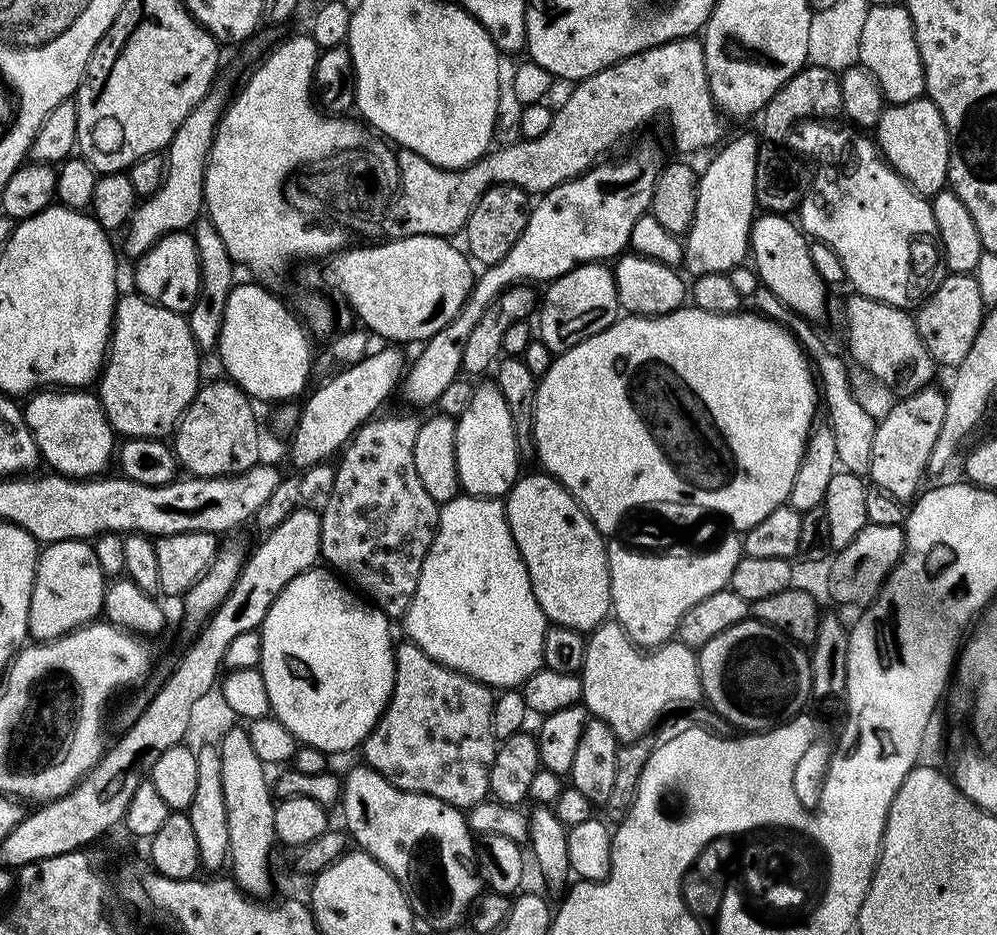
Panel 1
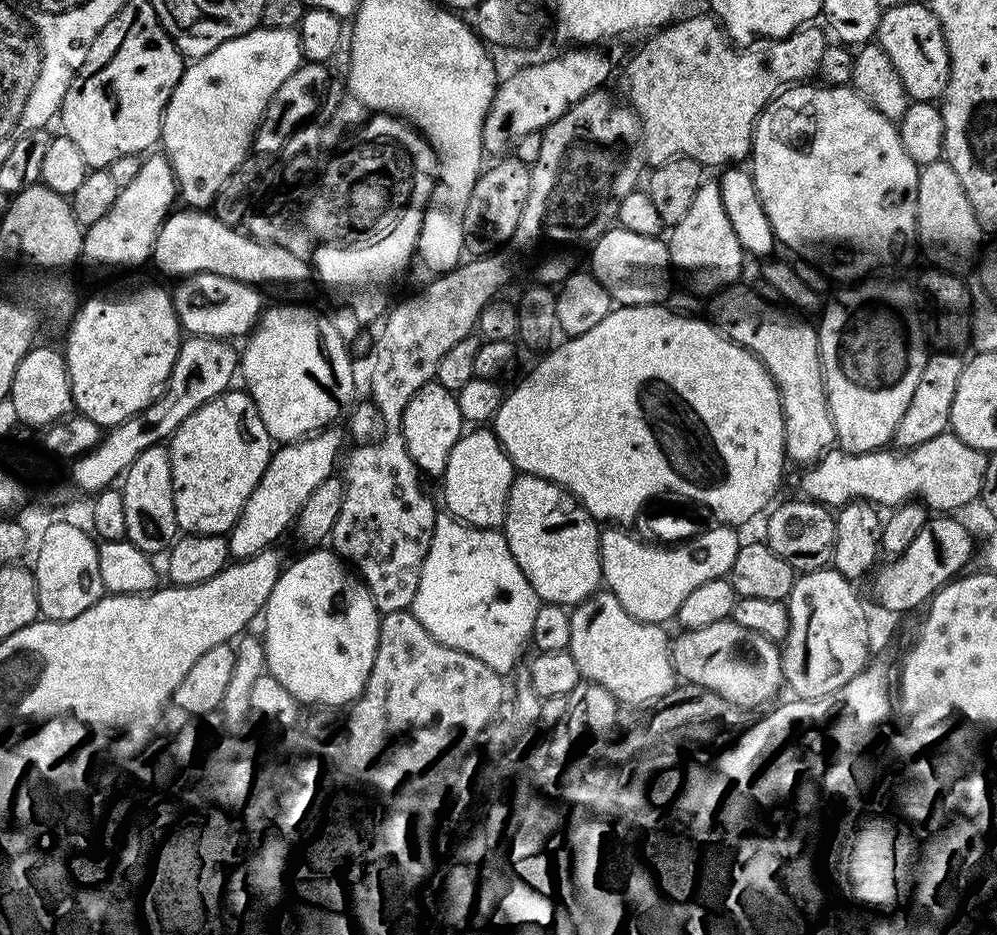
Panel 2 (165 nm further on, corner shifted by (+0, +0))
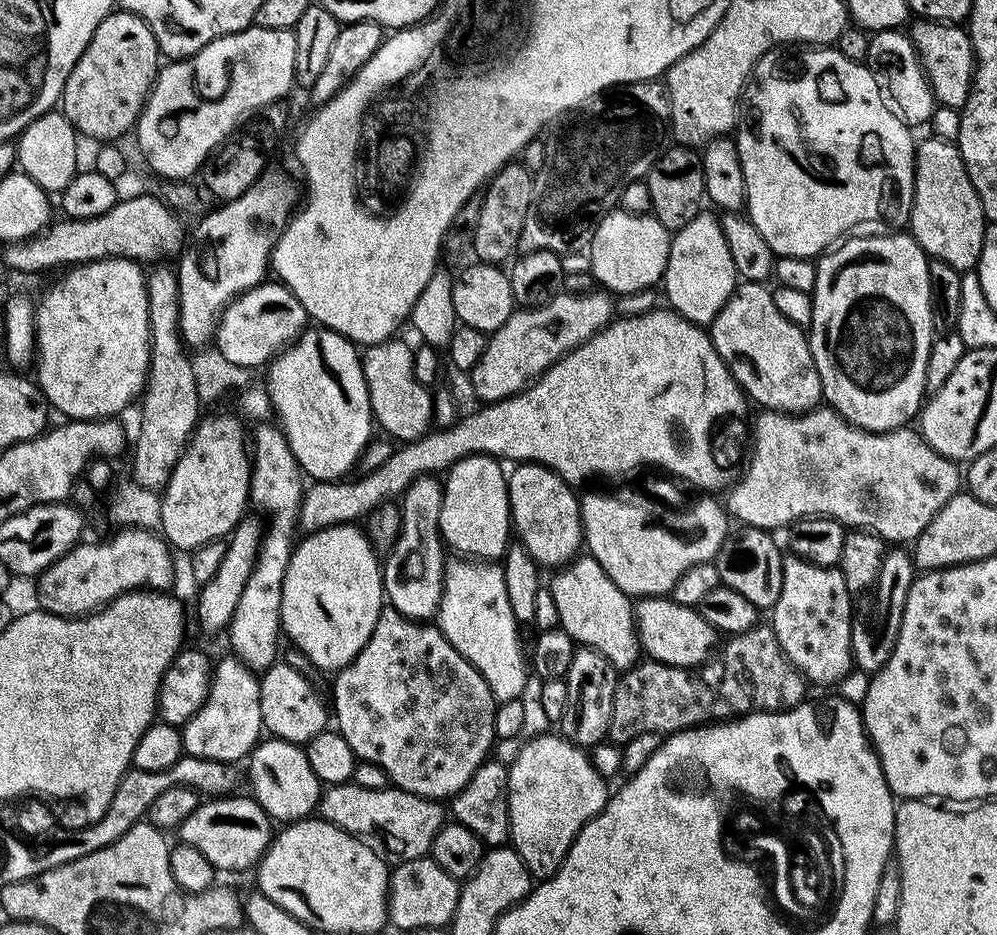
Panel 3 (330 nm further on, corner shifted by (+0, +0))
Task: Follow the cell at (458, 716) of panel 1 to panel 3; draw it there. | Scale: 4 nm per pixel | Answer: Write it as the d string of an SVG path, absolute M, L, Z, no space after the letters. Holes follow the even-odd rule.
M391 606L381 608L378 622L374 622L374 630L370 634L366 646L362 646L360 653L345 668L339 669L335 676L336 681L332 684L332 700L330 696L330 708L334 713L335 727L342 734L342 738L346 738L346 742L350 742L350 750L354 750L357 761L374 763L381 767L395 787L406 790L410 794L424 796L428 800L444 802L460 792L462 786L466 786L466 782L470 782L474 770L478 770L478 766L482 766L484 761L489 759L491 752L488 751L491 750L492 744L494 745L496 740L494 714L498 702L492 697L492 691L486 686L486 680L482 678L482 674L478 674L476 667L466 658L462 658L462 654L458 654L458 650L454 650L454 646L450 646L450 642L442 635L435 623L411 620Z

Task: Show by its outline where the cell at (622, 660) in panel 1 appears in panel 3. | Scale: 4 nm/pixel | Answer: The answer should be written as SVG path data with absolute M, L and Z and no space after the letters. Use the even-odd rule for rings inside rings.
M590 554L577 555L576 559L563 565L553 576L556 577L550 581L550 587L554 594L554 606L558 606L559 627L564 628L566 634L570 634L570 638L575 640L577 645L593 648L594 651L603 654L617 670L633 667L641 659L642 649L640 635L636 633L634 604L628 595L618 590L614 582L610 582L606 570L602 570L602 566L598 566L598 562Z

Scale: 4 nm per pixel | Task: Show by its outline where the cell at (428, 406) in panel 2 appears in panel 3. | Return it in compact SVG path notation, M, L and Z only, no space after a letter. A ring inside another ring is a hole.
M389 338L380 344L363 349L360 365L370 394L370 406L375 423L385 428L396 442L417 440L433 427L433 393L414 378L413 349L407 348L400 338Z

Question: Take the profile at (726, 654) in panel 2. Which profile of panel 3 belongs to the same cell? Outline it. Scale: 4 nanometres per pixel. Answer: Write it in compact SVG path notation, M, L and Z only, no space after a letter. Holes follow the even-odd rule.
M645 596L635 601L634 611L636 613L636 633L640 635L641 649L651 659L675 668L695 668L709 659L717 647L718 633L716 629L710 626L710 622L706 622L706 618L702 618L702 614L696 608L682 606L668 596Z

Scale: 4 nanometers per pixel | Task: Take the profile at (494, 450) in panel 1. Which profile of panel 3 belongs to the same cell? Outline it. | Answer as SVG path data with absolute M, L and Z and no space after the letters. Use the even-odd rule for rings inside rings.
M481 454L463 456L451 468L447 469L442 480L444 497L442 498L442 514L440 515L440 538L451 551L452 548L456 551L453 553L481 562L496 562L507 552L510 543L510 529L512 528L512 511L508 505L508 478L506 468L503 466L505 467L497 457Z

